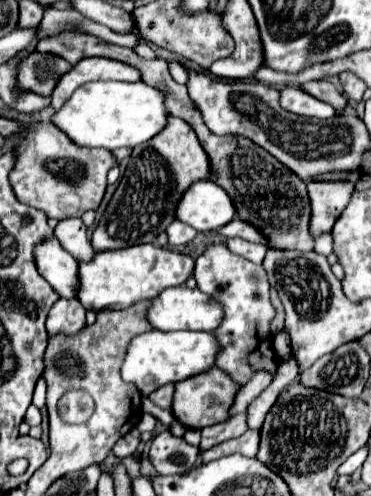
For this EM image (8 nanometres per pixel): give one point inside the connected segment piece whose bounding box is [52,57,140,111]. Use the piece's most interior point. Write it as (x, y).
(96, 69)

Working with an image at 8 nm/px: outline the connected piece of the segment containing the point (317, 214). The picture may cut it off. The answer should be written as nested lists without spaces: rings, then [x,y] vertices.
[[[308,181],[314,237],[332,229],[340,213],[346,209],[352,191],[354,185],[350,181]]]

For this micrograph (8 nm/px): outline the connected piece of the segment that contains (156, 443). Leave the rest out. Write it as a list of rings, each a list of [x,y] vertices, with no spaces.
[[[162,431],[152,439],[150,461],[160,475],[180,475],[194,467],[200,449],[188,445],[182,437]]]

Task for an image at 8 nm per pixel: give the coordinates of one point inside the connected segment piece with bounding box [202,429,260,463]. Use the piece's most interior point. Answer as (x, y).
(247, 444)

